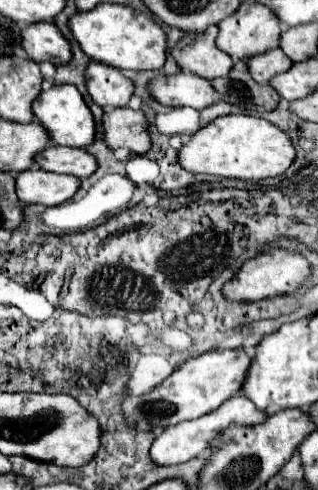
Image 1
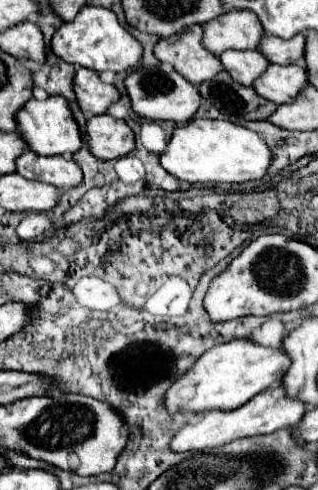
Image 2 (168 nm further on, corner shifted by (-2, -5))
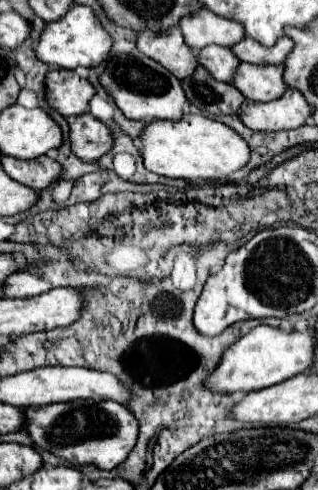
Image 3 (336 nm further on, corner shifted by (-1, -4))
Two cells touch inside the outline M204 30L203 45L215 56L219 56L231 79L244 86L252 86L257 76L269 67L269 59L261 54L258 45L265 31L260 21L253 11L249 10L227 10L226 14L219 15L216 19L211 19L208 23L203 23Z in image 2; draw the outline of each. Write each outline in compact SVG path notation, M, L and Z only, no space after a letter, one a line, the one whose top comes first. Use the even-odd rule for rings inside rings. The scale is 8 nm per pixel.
M227 10L226 14L203 23L203 45L215 56L224 51L257 50L265 31L253 11Z
M232 50L224 51L219 56L231 79L244 86L252 86L257 76L269 67L269 59L257 50Z

